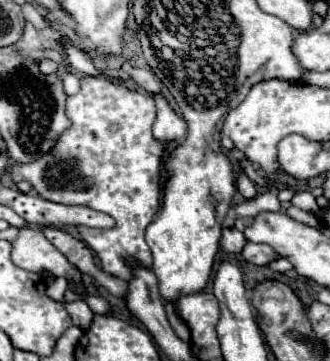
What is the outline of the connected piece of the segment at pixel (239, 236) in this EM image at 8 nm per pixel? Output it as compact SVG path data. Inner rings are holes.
M224 228L222 230L222 238L220 238L220 246L226 250L226 252L234 252L238 254L246 244L246 238L242 232L238 232L236 228Z

